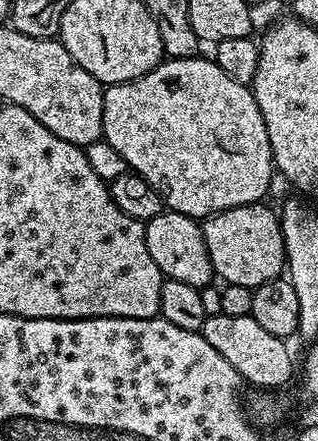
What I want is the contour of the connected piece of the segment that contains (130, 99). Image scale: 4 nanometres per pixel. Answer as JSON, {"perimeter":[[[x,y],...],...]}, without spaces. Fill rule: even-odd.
{"perimeter":[[[192,57],[190,59],[169,59],[164,58],[162,63],[158,63],[149,73],[137,77],[128,83],[112,83],[103,92],[103,138],[121,157],[125,157],[128,168],[134,171],[136,175],[145,177],[153,189],[162,197],[164,204],[170,210],[188,215],[190,219],[202,221],[212,215],[221,213],[225,209],[233,209],[241,205],[258,203],[271,190],[271,177],[273,174],[273,160],[271,157],[271,146],[269,145],[269,133],[265,125],[265,117],[261,117],[261,109],[257,109],[255,94],[251,92],[250,86],[246,83],[233,81],[225,69],[216,65],[214,58],[199,59]]]}

